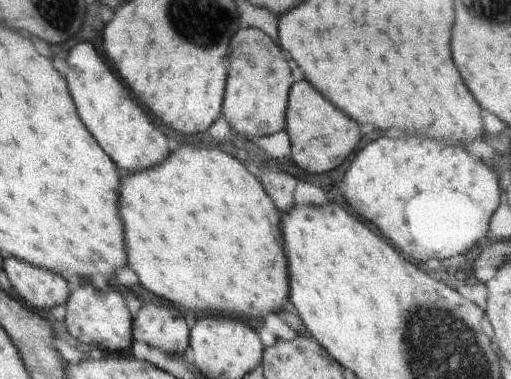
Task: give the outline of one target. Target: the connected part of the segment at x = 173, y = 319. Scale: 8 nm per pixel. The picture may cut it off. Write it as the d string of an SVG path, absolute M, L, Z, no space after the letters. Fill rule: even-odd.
M146 301L132 319L133 340L164 350L166 354L183 354L190 342L187 320L170 306Z

